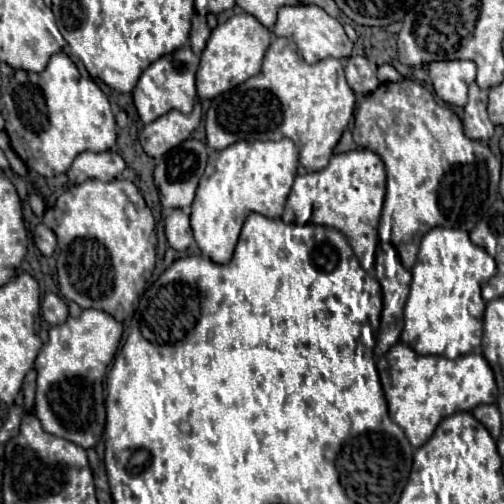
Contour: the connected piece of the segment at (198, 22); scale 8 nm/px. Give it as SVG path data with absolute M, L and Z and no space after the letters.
M201 16L192 18L191 48L193 48L193 52L195 52L197 56L203 52L209 36L211 36L211 28L209 28L207 20Z

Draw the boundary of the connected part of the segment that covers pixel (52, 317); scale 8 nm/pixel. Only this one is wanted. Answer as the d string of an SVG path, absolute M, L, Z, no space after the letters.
M49 292L49 294L45 294L45 298L43 298L41 314L43 314L43 318L45 318L51 326L57 326L57 324L65 322L65 318L69 318L67 302L65 302L59 294Z

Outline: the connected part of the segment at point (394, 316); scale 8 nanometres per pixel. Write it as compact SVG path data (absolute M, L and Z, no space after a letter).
M381 242L375 253L375 278L379 280L382 288L383 308L381 312L381 332L377 338L375 346L375 356L383 356L389 352L393 344L399 342L401 330L403 330L403 308L409 296L409 286L411 286L411 272L405 270L401 260L397 258L397 251L389 242Z

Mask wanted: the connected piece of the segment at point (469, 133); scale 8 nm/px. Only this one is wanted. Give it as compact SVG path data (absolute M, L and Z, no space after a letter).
M475 82L469 86L469 102L465 104L463 130L467 138L489 140L493 136L493 124L487 116L487 90L481 90Z

